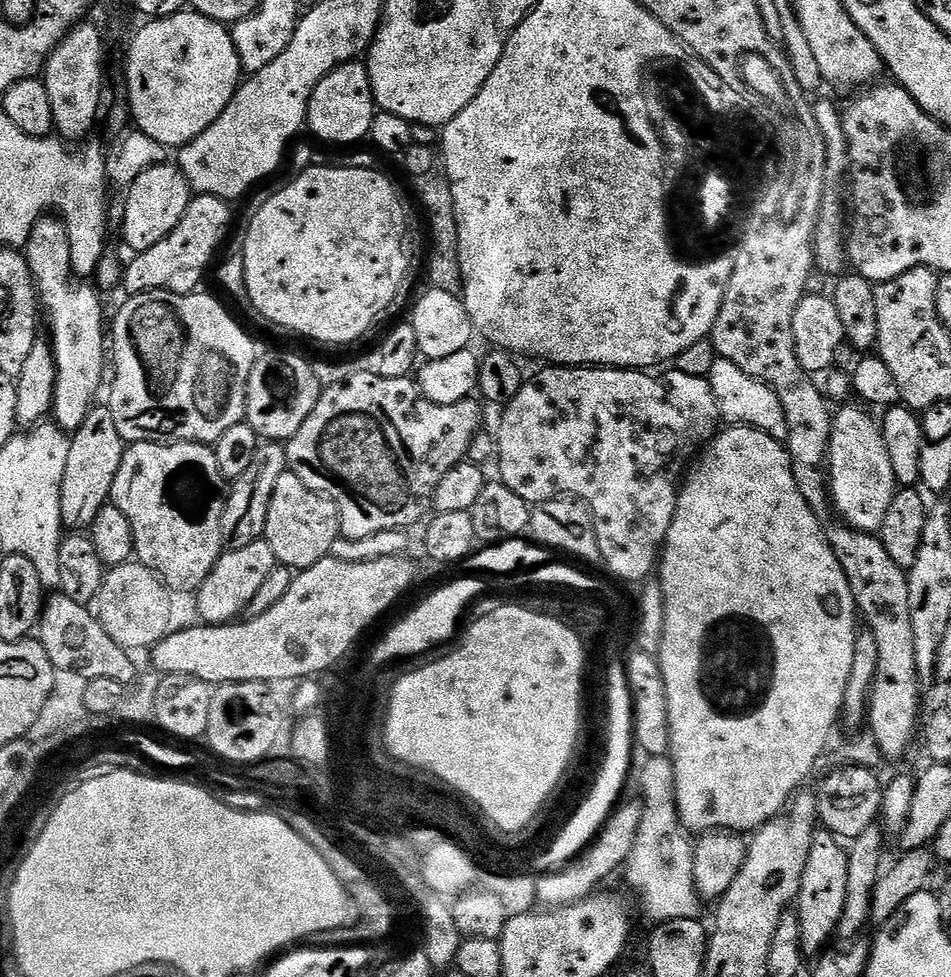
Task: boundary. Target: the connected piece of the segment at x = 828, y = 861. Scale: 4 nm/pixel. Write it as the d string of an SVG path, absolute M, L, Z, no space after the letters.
M827 830L817 831L816 841L810 848L810 858L806 860L806 870L802 874L802 886L796 895L794 911L799 920L798 930L802 934L802 950L809 958L816 958L829 947L828 939L836 936L836 928L842 918L842 910L846 910L846 881L850 871L848 849L837 837Z

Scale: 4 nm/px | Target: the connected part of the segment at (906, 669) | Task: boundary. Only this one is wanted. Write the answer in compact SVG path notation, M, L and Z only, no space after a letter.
M835 522L836 524L828 524L826 531L828 534L828 544L834 550L834 554L838 558L838 562L842 566L842 570L846 574L846 578L850 582L850 590L854 594L854 602L857 609L868 619L866 622L867 629L870 629L873 634L877 636L878 640L878 670L877 676L873 680L873 686L871 695L868 700L867 709L867 727L870 729L870 735L876 740L876 745L880 747L880 755L885 761L888 760L900 760L908 751L912 748L912 743L917 743L918 733L922 728L922 712L920 716L920 691L922 691L922 685L918 678L918 658L914 656L914 625L910 622L910 590L908 589L908 574L905 569L898 566L898 562L894 562L894 558L890 558L890 554L886 551L886 546L882 546L879 535L870 532L860 532L856 528L851 528L850 525L843 522Z

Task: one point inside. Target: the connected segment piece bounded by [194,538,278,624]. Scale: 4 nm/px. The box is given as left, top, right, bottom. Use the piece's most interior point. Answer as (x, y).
(224, 597)

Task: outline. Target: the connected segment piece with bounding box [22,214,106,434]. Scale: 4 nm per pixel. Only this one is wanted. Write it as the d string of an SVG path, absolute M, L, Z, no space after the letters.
M52 214L43 216L34 226L34 230L30 230L30 238L24 244L22 251L24 257L28 259L30 274L36 283L39 307L42 309L43 315L44 312L48 315L48 324L52 327L50 339L52 353L56 359L56 389L52 399L51 415L54 417L55 423L71 434L82 426L86 414L94 407L95 400L92 399L95 398L96 391L99 390L100 383L104 380L104 366L106 370L104 304L100 301L99 294L101 295L101 293L91 283L77 278L72 271L72 243L63 219Z

